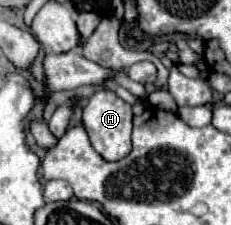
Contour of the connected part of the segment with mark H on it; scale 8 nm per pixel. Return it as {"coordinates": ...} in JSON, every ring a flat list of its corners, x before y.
{"coordinates":[[99,88,87,102,87,106,83,108,83,124,87,128,89,140,93,144,93,148,105,158,105,160,119,160,123,156,129,154,131,148,131,106,121,100,113,90,109,88]]}

